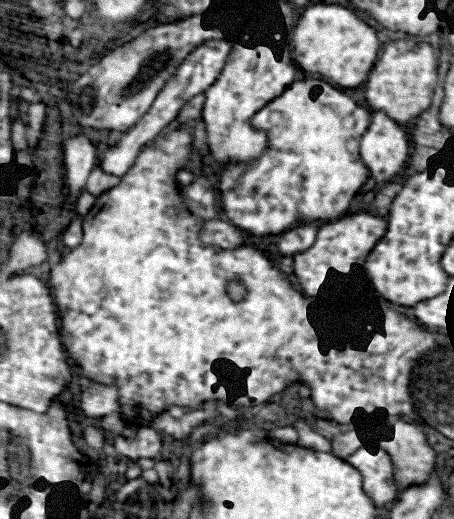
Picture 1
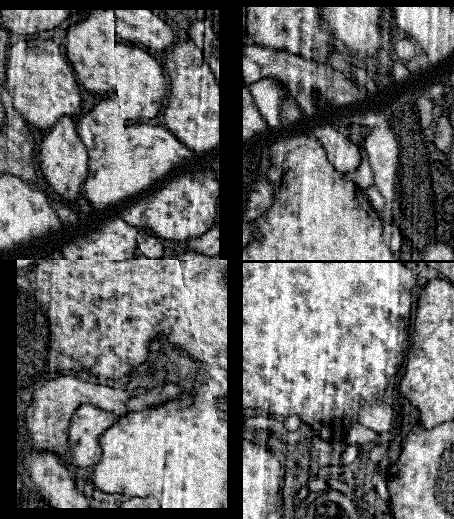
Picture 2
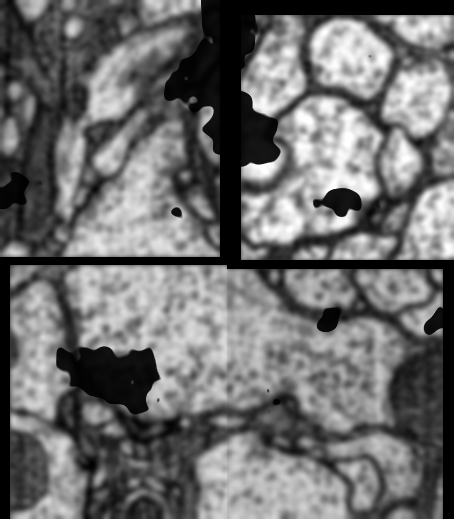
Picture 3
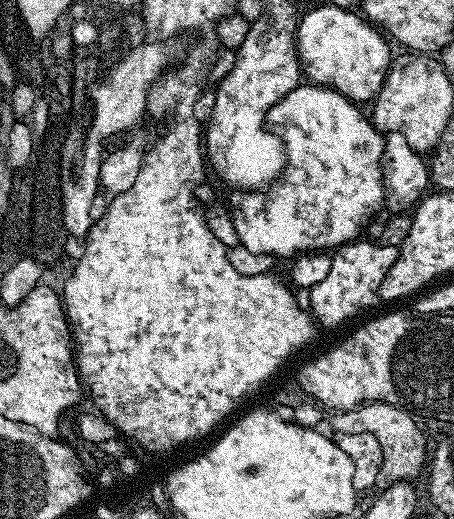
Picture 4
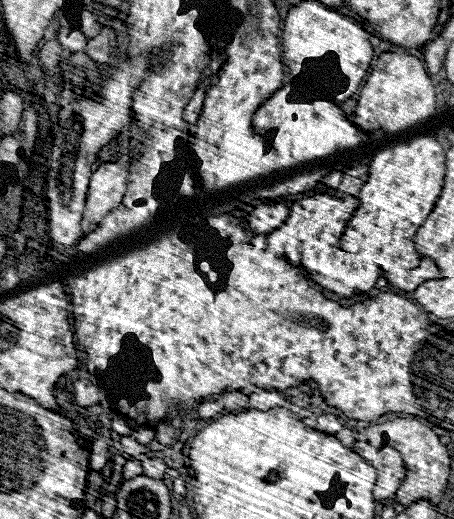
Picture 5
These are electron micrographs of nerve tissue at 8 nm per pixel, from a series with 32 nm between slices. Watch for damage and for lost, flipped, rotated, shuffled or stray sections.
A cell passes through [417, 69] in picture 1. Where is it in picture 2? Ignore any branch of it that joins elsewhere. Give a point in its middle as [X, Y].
[41, 83]

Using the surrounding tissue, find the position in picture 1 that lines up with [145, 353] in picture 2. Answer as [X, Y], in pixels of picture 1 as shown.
[312, 400]

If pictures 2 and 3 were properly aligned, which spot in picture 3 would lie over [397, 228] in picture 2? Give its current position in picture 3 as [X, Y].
[58, 224]

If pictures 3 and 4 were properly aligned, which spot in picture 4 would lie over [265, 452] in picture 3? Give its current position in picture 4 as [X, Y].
[266, 425]

